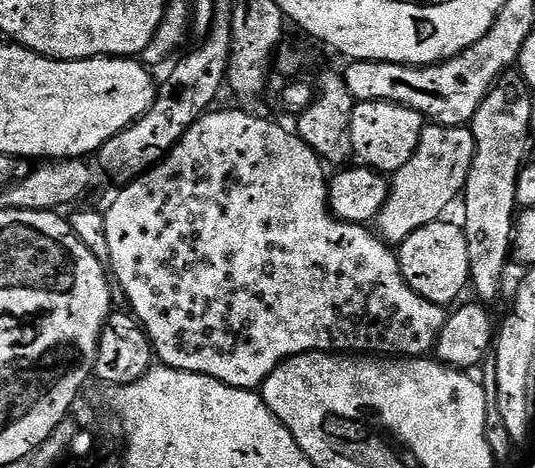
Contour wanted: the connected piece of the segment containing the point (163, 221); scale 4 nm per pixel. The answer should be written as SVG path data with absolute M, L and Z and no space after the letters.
M209 110L194 125L190 125L190 129L186 129L186 133L176 144L172 150L165 154L164 158L151 167L149 171L143 175L137 175L135 179L127 184L125 191L120 191L116 195L116 200L104 211L104 220L106 221L106 245L110 245L110 261L107 266L110 268L111 278L114 280L115 286L124 290L124 295L128 298L127 306L130 308L131 314L135 315L137 321L143 327L144 332L148 335L148 340L152 342L153 352L157 360L165 367L178 369L179 371L189 371L190 373L198 373L206 377L214 377L218 381L222 381L231 387L241 387L243 391L251 391L259 388L266 381L266 377L270 377L270 373L286 359L293 359L296 355L305 355L307 351L326 351L329 353L363 353L368 357L424 357L435 348L439 341L439 334L442 333L443 325L446 320L445 308L439 303L431 303L426 301L426 297L422 297L418 293L414 293L414 289L410 289L410 285L402 277L402 269L397 252L393 250L389 244L380 238L379 234L367 231L364 227L359 227L356 223L369 223L375 220L380 214L382 205L386 205L388 200L389 180L385 178L381 172L372 171L368 167L359 165L349 166L347 169L340 169L329 185L324 180L325 164L314 153L314 149L310 149L310 145L306 145L306 141L302 141L295 130L279 127L276 123L271 123L268 119L259 119L256 115L247 115L244 111L216 111Z

